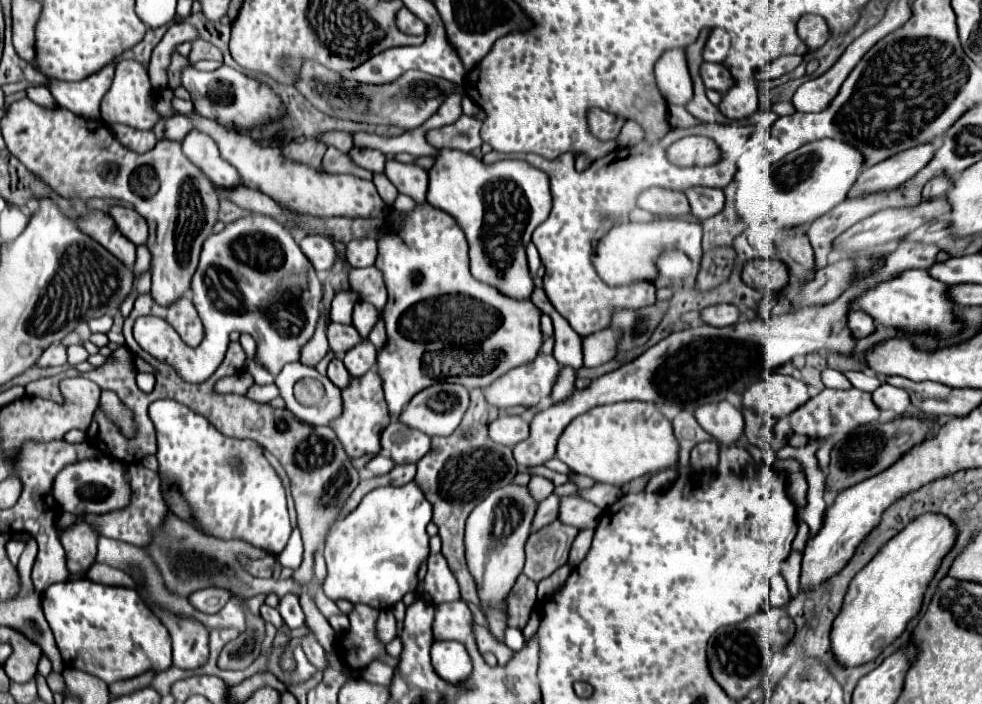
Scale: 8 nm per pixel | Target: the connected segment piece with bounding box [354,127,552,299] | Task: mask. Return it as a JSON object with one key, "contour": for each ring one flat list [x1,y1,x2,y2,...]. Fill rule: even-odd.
{"contour":[[424,127,406,131,400,137,378,137,368,133,356,133,354,145,378,149,385,155,408,153,414,157,434,157,434,165,428,169,428,203,446,211,456,219,466,233,470,245,470,271,488,285,500,289,500,293,516,299,530,297,534,283,528,273,526,245,532,231,548,217,552,197,548,191,548,177,544,171,518,161,504,159,492,165,482,163,470,153,456,149,436,149,424,139]]}

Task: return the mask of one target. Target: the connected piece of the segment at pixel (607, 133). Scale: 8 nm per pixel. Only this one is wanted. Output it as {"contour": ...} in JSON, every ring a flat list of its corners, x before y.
{"contour":[[599,108,588,109,588,129,600,141,616,139,624,121]]}

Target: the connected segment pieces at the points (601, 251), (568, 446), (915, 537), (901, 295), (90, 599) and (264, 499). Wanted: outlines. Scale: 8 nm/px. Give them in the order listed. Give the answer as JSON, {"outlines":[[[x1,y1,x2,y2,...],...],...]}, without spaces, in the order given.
{"outlines":[[[656,217,654,221,648,223,624,223,612,227,596,245,592,253,592,265,600,279,610,285,610,287,624,287,632,285,638,281,648,281,654,283,658,279,658,269,656,269,656,259,664,251,682,251,688,255,694,263,702,261,702,227,684,221,684,219,660,219]],[[610,403,578,415,560,435,556,457,578,475,622,487,644,473,662,471,678,463,678,441,672,423,652,403]],[[924,515,914,519,908,527,904,527,880,553,852,579,852,585,844,597,844,609,840,611,840,617,836,617,836,625,832,627,832,651,836,653,836,659,840,665,846,667,858,667,862,663,868,663,876,659,886,645,890,645,900,633,906,629,908,621,920,611,924,591,928,583,932,581,942,557,950,551,950,547,956,541,956,529,950,519,944,515]],[[906,269,890,281,882,281,864,293,860,293,852,305,866,311,876,323,902,327,910,331,936,331,948,337,960,329,960,323,952,315,952,301,948,299,948,285,928,277,924,269]],[[88,579,64,581,52,585,42,593,42,609,50,629,54,631,56,645,62,653,66,667,76,667,103,680,107,685,118,680,132,678,150,669,164,671,172,665,170,637,162,621,146,607,140,593,132,587,110,587]],[[170,399,154,401,150,405,150,419,154,421,158,433,156,459,158,459,158,475,162,479,162,493,170,489,180,491,180,497,192,509,192,517,196,519,194,523,202,529,204,535,216,539,242,539,274,555,282,553,292,533,286,509,286,493,280,477,276,475,272,465,264,459,262,447,256,445,254,441,224,437,204,417,188,411,184,405]]]}

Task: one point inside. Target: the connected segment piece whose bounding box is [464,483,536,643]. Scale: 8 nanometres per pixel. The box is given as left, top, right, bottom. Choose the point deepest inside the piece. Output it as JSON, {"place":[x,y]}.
{"place":[496,531]}

